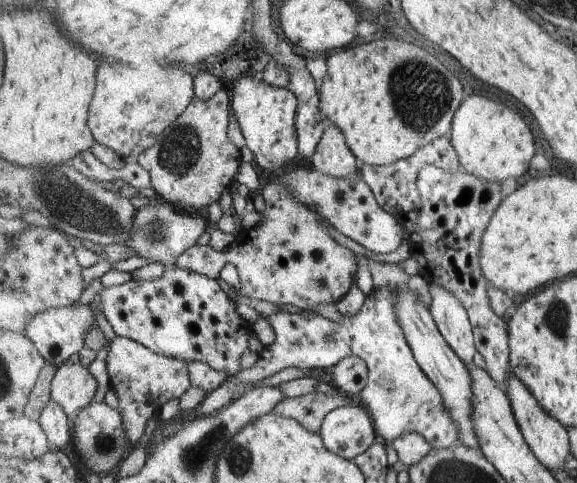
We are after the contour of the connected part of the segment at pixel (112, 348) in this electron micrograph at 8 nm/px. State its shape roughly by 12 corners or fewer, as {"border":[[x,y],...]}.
{"border":[[118,334],[107,367],[135,446],[189,364]]}

